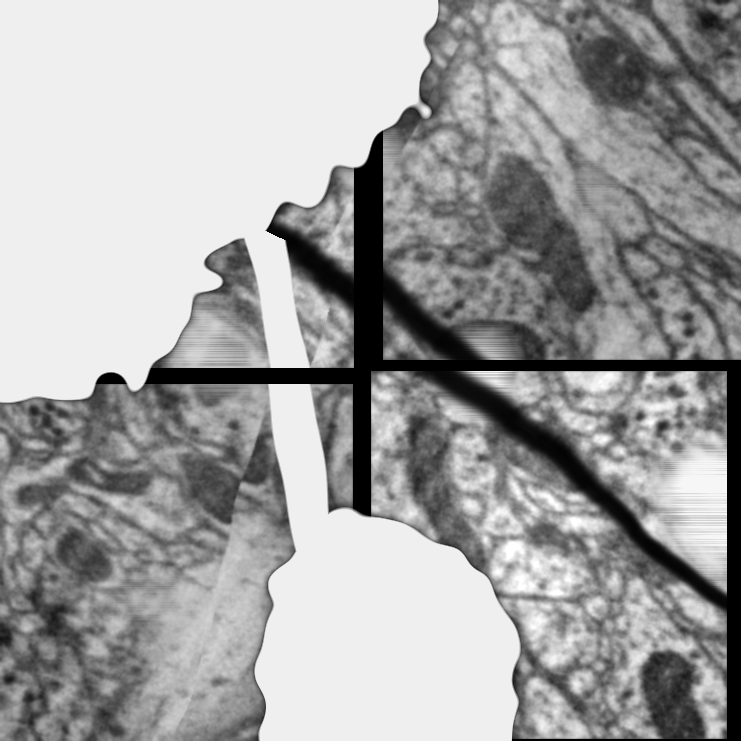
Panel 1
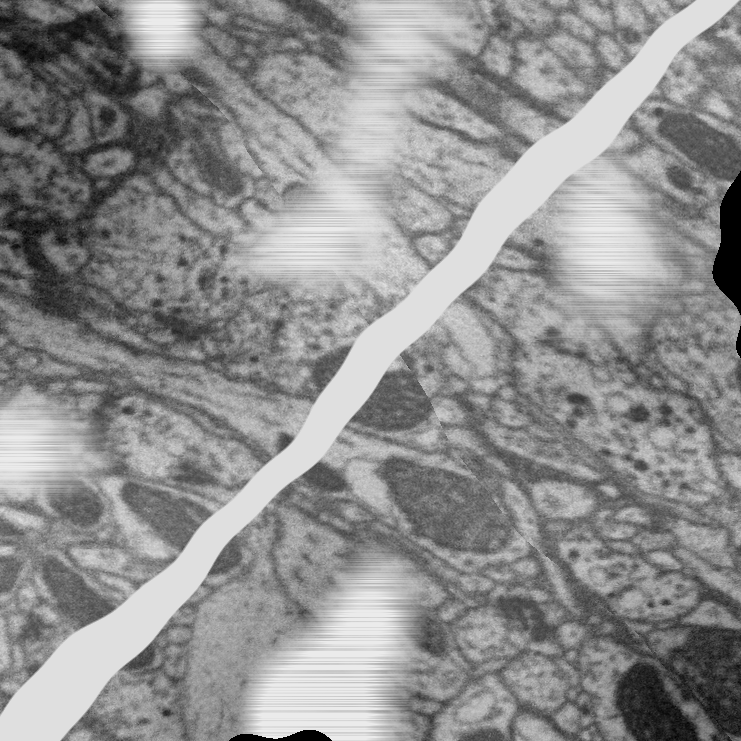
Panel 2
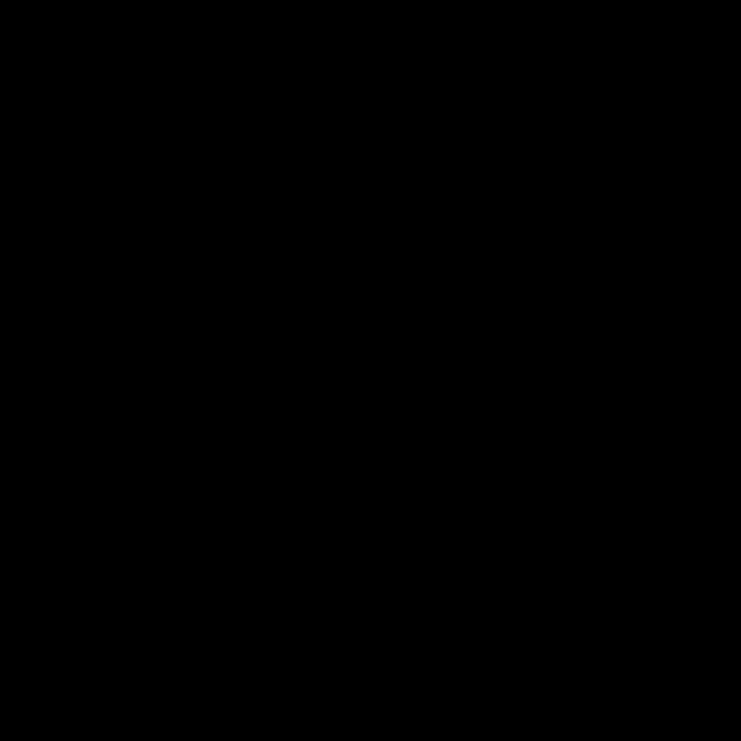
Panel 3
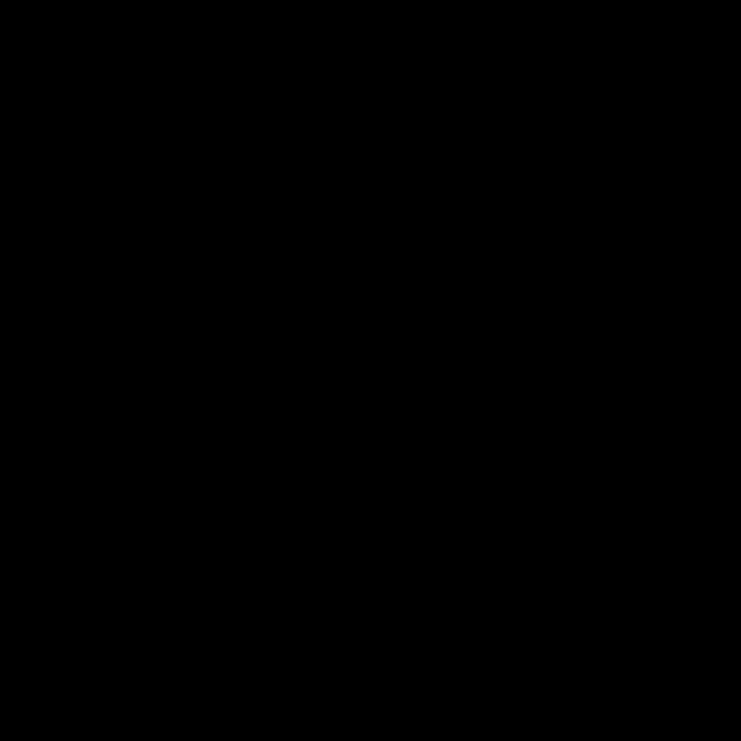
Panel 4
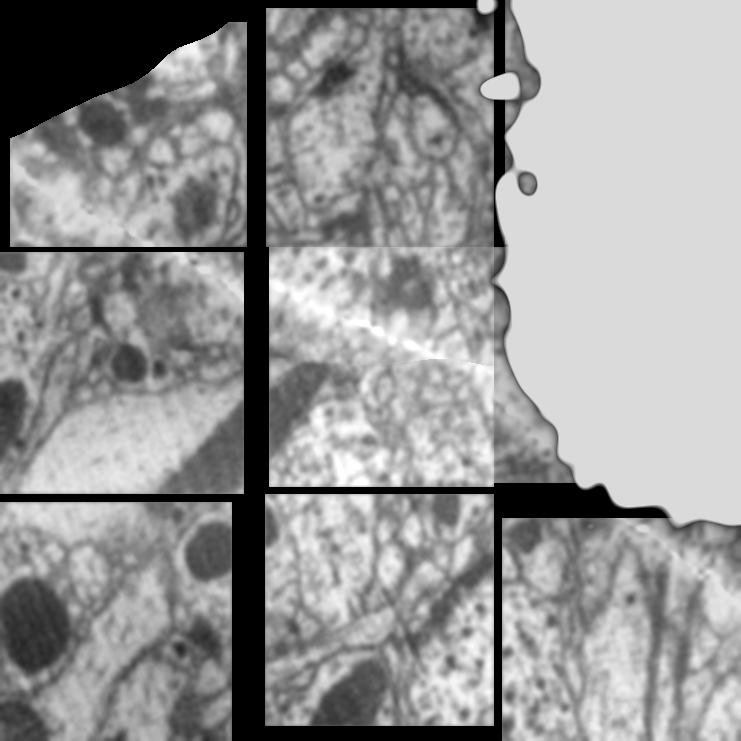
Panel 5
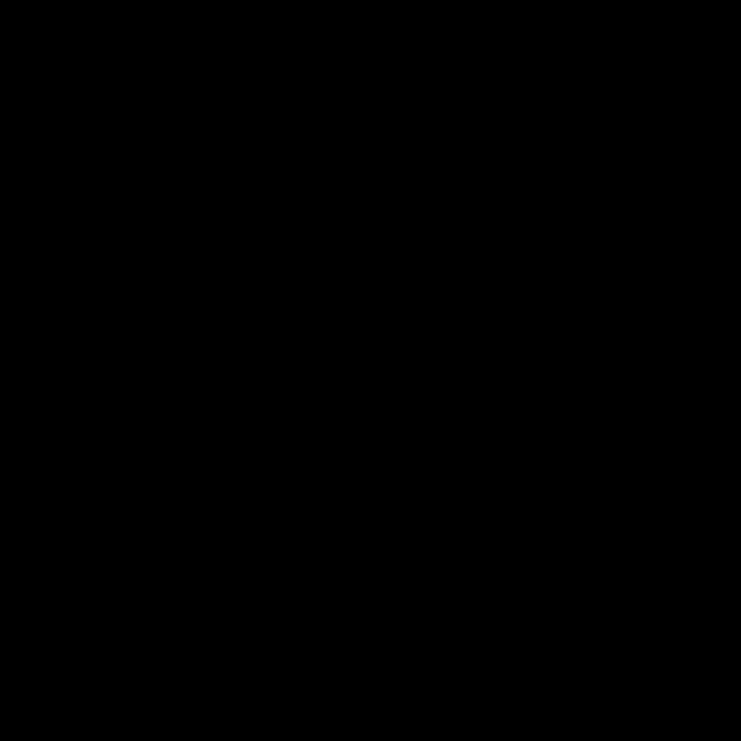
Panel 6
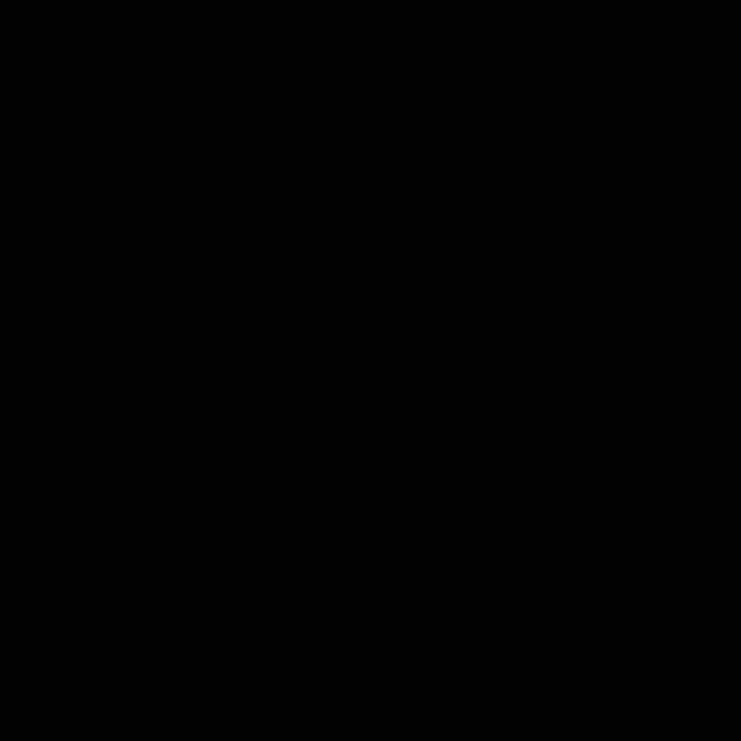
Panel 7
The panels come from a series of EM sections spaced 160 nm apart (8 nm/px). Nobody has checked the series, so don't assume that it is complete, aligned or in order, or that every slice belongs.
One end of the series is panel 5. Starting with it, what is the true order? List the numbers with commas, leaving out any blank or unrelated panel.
5, 2, 1

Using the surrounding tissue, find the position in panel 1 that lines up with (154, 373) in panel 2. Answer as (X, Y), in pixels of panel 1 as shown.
(243, 298)

